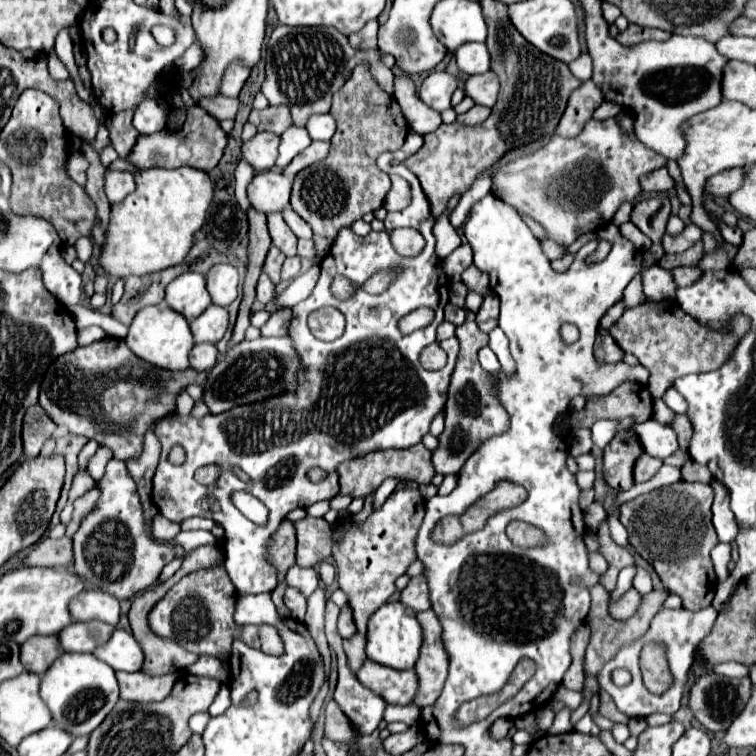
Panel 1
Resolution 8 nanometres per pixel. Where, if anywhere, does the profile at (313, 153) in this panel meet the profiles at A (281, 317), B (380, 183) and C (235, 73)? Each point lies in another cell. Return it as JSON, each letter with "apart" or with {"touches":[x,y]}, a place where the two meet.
{"A":"apart","B":{"touches":[315,163]},"C":"apart"}

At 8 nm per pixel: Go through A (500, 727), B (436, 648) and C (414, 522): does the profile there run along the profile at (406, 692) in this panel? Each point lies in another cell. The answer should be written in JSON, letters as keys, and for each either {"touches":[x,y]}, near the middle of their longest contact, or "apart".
{"A":"apart","B":{"touches":[417,682]},"C":{"touches":[361,664]}}

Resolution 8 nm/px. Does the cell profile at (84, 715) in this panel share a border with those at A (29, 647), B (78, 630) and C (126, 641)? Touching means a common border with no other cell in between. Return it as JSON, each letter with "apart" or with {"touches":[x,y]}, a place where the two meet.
{"A":{"touches":[53,662]},"B":{"touches":[79,652]},"C":{"touches":[104,662]}}

